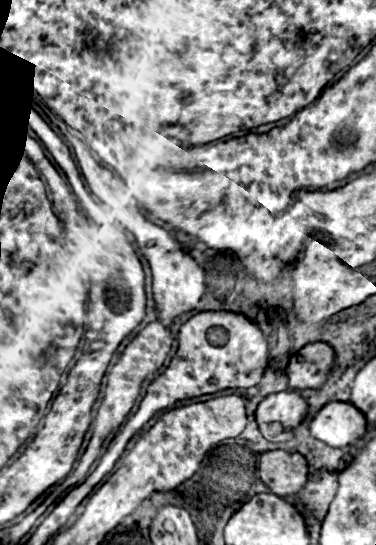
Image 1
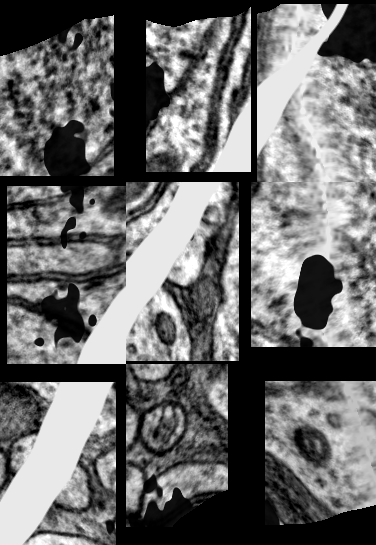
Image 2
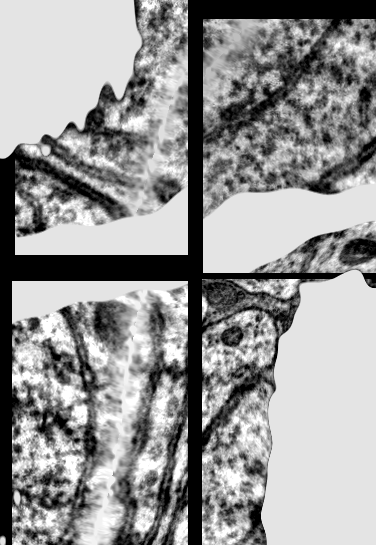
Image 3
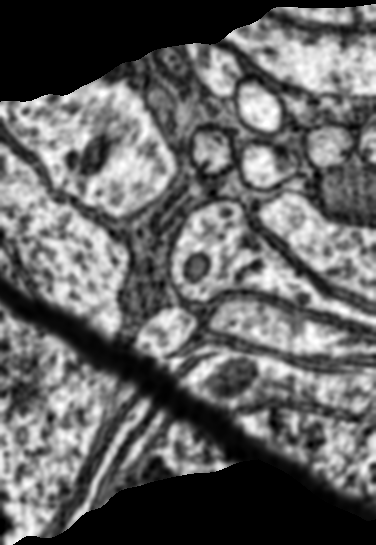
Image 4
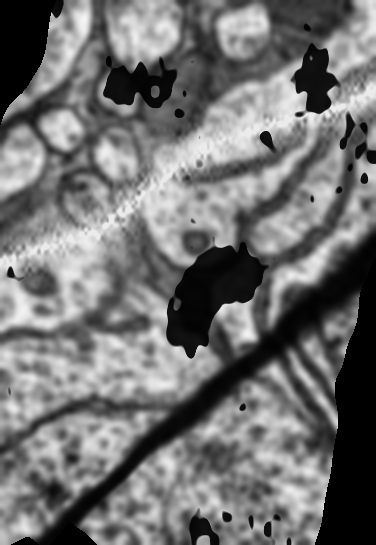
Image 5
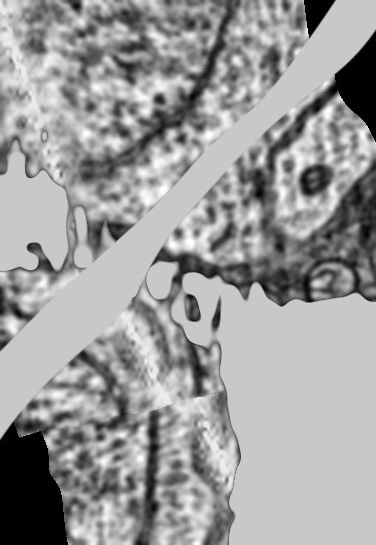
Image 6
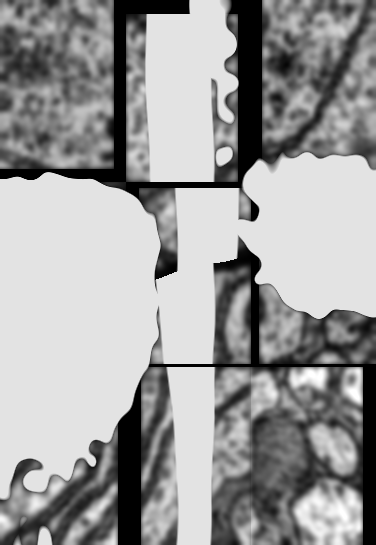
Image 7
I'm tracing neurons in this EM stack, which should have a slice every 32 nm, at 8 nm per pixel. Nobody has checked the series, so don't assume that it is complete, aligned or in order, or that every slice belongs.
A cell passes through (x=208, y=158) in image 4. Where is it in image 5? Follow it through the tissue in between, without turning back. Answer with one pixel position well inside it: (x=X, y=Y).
(x=76, y=191)

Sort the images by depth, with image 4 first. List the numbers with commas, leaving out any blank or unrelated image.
4, 1, 7, 5, 2, 6, 3

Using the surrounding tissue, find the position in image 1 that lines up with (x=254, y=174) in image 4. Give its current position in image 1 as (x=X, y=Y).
(x=273, y=403)

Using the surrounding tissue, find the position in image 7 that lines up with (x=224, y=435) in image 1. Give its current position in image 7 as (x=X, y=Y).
(x=262, y=409)

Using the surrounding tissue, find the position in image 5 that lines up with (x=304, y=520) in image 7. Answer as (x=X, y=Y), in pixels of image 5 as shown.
(x=174, y=34)

